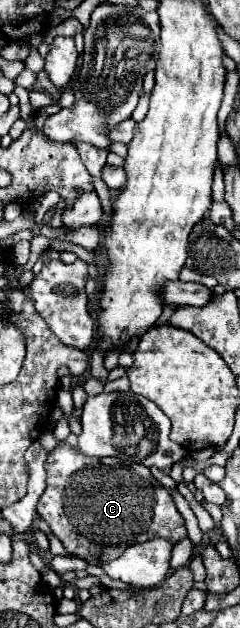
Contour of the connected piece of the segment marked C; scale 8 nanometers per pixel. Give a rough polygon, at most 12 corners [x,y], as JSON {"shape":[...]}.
{"shape":[[46,458],[38,514],[64,548],[106,564],[186,538],[166,488],[136,462]]}

